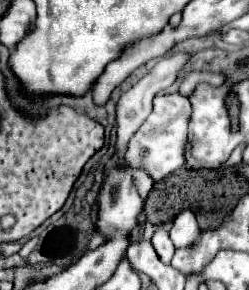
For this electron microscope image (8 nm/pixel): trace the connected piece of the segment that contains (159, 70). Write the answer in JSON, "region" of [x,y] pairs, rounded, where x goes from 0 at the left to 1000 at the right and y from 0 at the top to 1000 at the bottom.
{"region":[[[695,183],[671,203],[647,203],[550,293],[534,293],[518,314],[502,314],[486,328],[486,341],[470,348],[470,493],[462,493],[462,534],[478,541],[478,562],[494,562],[494,534],[510,521],[510,493],[534,472],[534,459],[574,431],[574,417],[598,403],[606,390],[606,348],[614,334],[647,314],[671,307],[679,293],[695,293],[695,279],[711,272],[711,245],[751,217],[759,183]]]}

